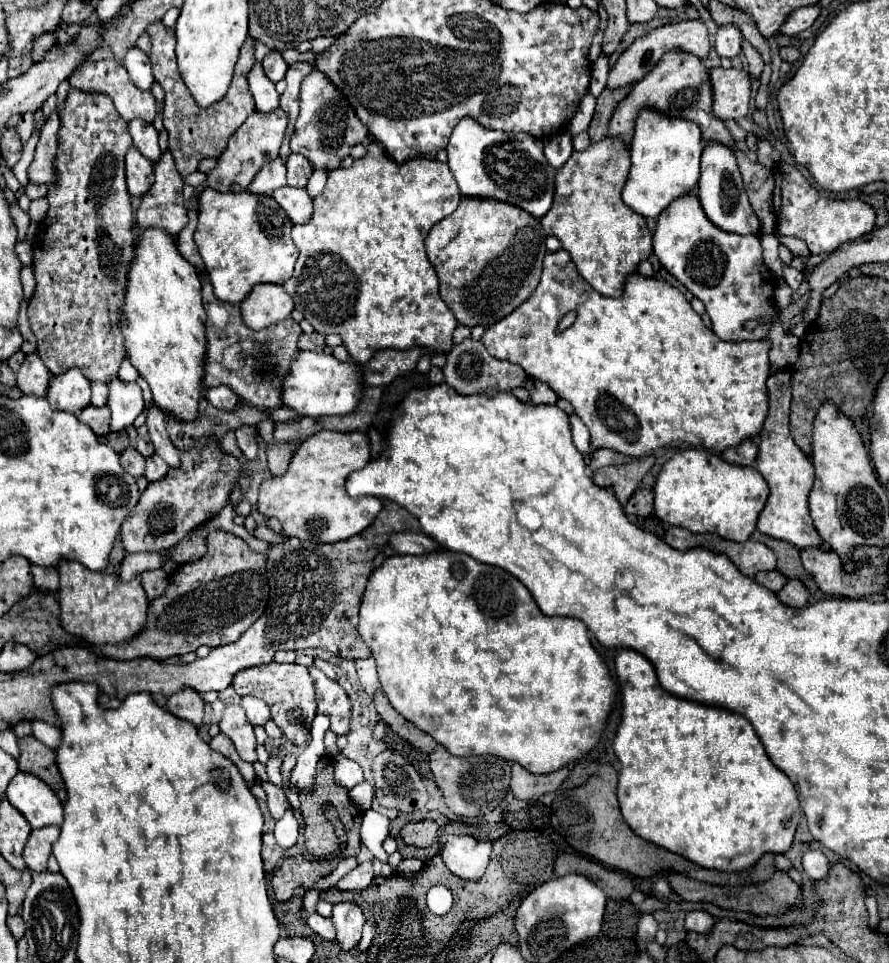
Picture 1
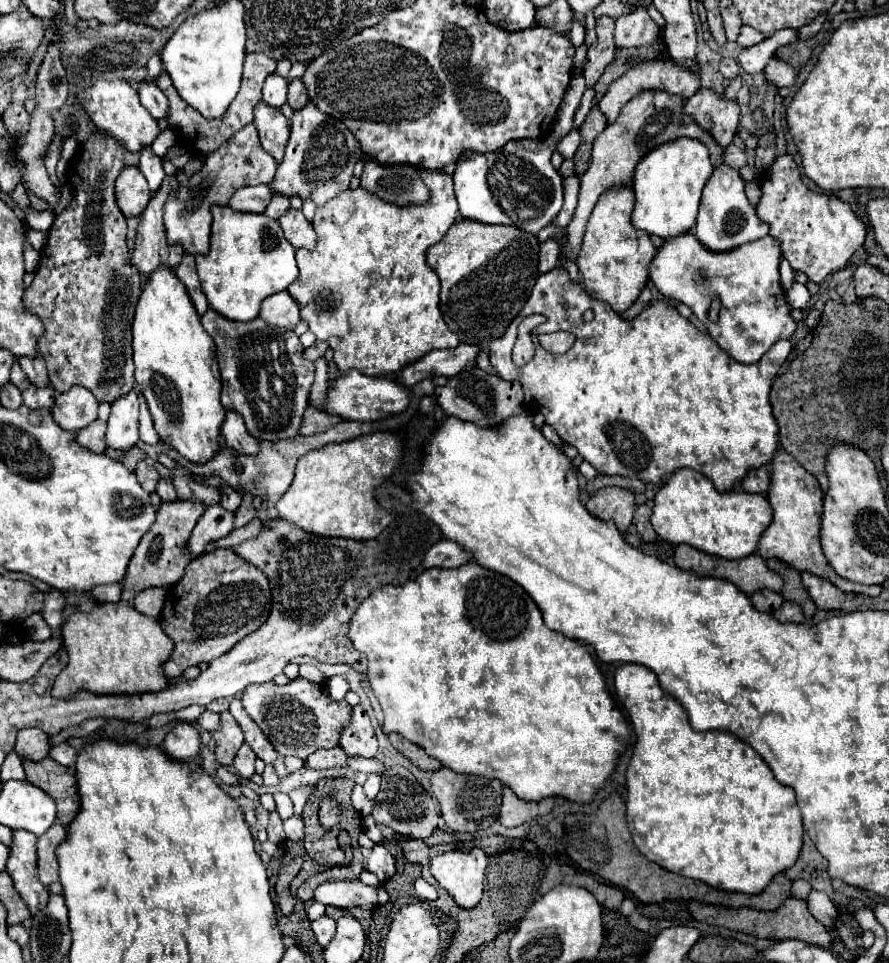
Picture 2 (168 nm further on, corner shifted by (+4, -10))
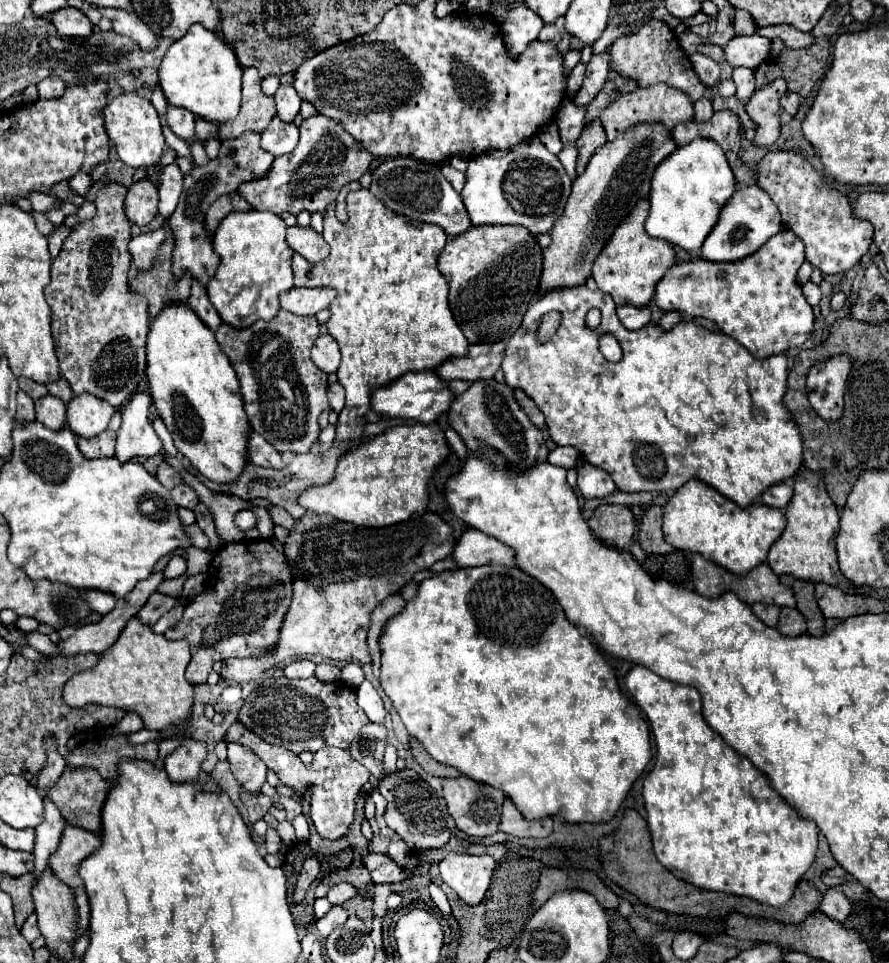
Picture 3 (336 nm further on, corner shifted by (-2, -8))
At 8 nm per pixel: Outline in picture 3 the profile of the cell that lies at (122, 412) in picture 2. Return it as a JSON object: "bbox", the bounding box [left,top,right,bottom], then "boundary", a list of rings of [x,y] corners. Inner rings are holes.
{"bbox":[116,392,162,462],"boundary":[[[134,392],[132,398],[124,404],[122,426],[116,440],[116,458],[120,462],[128,462],[136,456],[148,458],[162,450],[162,442],[148,420],[150,406],[152,398],[146,392]]]}

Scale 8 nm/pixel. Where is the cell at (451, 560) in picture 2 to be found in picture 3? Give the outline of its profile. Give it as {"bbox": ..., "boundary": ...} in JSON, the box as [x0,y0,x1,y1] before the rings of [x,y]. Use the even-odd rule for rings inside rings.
{"bbox":[450,530,514,568],"boundary":[[[466,530],[456,546],[452,548],[450,558],[460,568],[482,566],[482,564],[504,564],[514,566],[514,554],[508,546],[498,542],[492,536],[486,536],[478,530]]]}

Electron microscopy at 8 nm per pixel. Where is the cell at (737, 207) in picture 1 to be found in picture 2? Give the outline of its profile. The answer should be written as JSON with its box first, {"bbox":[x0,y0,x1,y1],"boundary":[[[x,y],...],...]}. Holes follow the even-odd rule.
{"bbox":[694,164,770,252],"boundary":[[[722,164],[714,170],[712,178],[708,180],[702,200],[700,200],[700,212],[698,222],[694,228],[694,236],[700,240],[700,244],[712,252],[728,252],[732,248],[738,248],[746,242],[758,240],[770,232],[770,226],[758,218],[756,208],[748,202],[744,194],[744,180],[740,178],[738,170],[730,168],[728,164]]]}

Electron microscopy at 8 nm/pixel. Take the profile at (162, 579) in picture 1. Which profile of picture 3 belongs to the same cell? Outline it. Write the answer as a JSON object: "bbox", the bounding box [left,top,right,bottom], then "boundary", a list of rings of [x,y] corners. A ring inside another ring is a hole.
{"bbox":[138,592,176,624],"boundary":[[[154,592],[150,598],[148,598],[148,602],[140,608],[140,612],[138,612],[138,618],[144,622],[144,624],[156,624],[156,620],[164,614],[164,612],[168,612],[172,606],[176,604],[176,600],[174,598],[170,598],[170,596],[166,596],[166,594],[160,594],[160,592]]]}

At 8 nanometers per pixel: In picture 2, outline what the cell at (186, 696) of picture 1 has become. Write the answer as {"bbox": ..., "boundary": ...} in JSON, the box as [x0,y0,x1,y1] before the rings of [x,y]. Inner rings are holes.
{"bbox":[162,722,200,762],"boundary":[[[180,722],[168,732],[162,750],[176,762],[190,762],[200,752],[200,734],[190,722]]]}

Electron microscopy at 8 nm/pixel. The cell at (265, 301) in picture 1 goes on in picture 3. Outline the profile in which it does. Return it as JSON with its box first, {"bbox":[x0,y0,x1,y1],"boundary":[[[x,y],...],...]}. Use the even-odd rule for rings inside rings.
{"bbox":[280,288,334,316],"boundary":[[[292,288],[280,294],[280,308],[296,316],[314,316],[330,306],[334,294],[332,288]]]}

